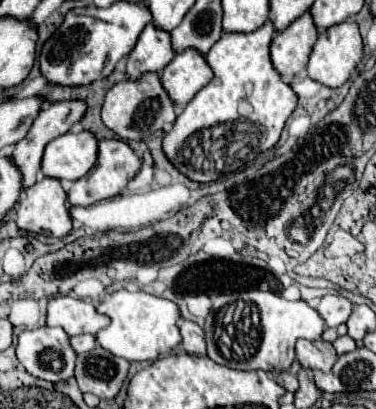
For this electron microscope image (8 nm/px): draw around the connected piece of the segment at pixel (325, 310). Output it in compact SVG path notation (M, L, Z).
M327 294L327 296L321 298L321 302L319 302L319 306L315 310L321 314L325 326L337 328L339 324L347 322L347 318L349 318L349 314L353 310L353 304L343 296Z

